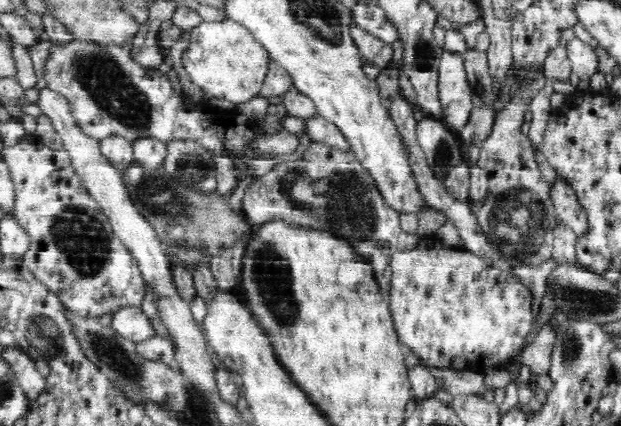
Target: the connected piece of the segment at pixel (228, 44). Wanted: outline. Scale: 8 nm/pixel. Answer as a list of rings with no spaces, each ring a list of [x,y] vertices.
[[[226,18],[220,22],[204,21],[190,30],[189,41],[181,61],[191,81],[209,96],[239,104],[260,95],[272,60],[243,24]]]

